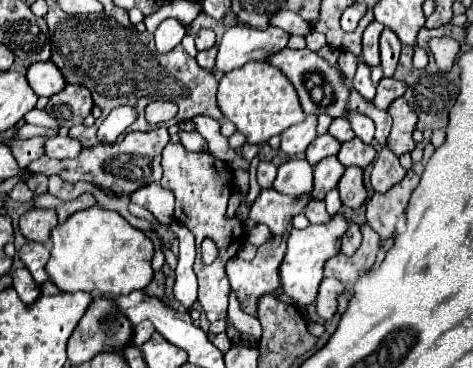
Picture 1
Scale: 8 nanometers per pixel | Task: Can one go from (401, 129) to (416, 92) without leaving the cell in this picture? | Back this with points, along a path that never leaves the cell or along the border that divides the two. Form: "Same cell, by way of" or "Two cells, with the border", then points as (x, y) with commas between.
Two cells, with the border (403, 97), (404, 100), (406, 100), (406, 102), (408, 103), (408, 106), (410, 106), (410, 108), (416, 113), (417, 124), (415, 129)

